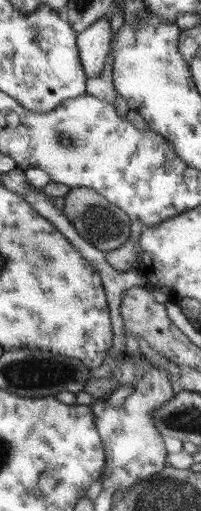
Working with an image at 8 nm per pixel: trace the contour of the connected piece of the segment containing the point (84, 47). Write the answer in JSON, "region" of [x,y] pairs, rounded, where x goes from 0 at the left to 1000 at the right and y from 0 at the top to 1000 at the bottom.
{"region":[[[527,31],[483,41],[473,49],[443,51],[413,65],[388,67],[383,88],[398,96],[398,117],[438,153],[498,149],[512,141],[562,70],[562,57]]]}

